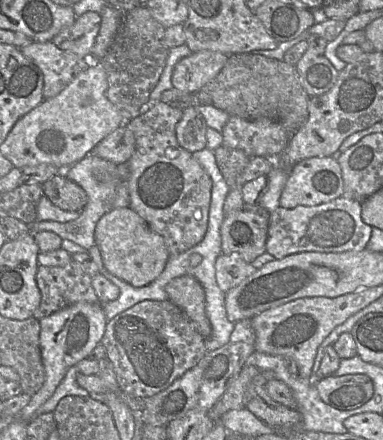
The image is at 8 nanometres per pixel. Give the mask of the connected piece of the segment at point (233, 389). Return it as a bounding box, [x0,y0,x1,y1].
[208,362,275,423]

